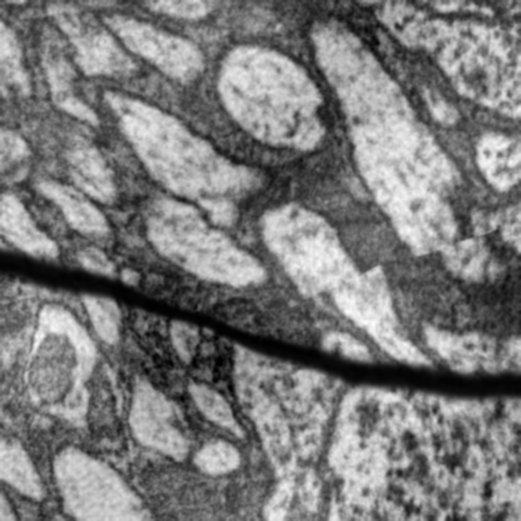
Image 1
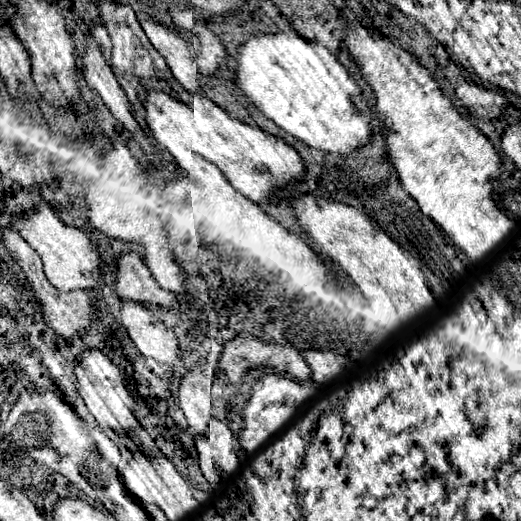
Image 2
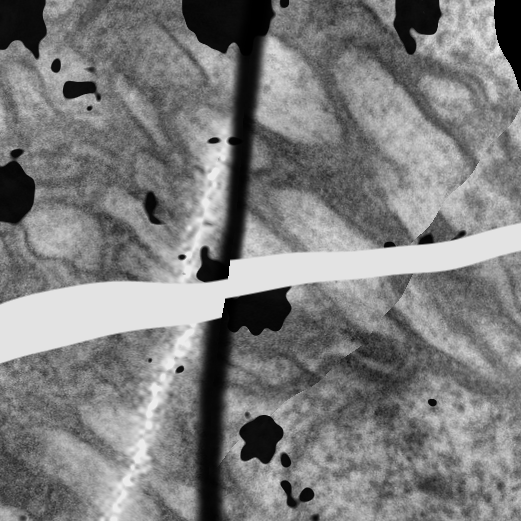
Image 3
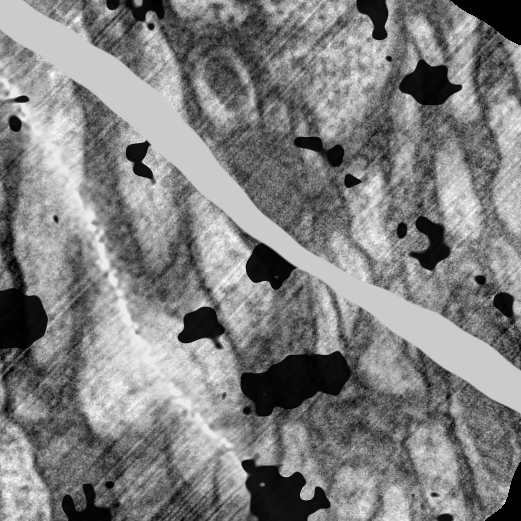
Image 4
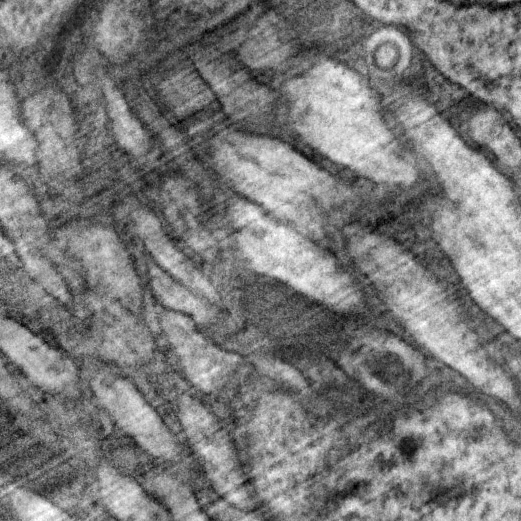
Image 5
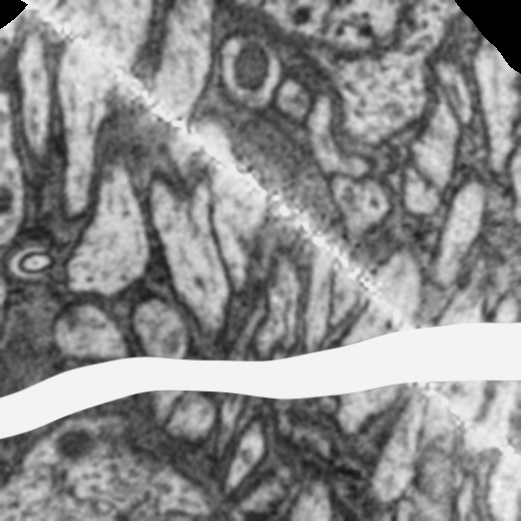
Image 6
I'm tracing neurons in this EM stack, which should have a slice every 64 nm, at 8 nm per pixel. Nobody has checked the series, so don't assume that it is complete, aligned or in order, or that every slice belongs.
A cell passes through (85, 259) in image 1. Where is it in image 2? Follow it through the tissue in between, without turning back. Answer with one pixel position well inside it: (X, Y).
(133, 279)

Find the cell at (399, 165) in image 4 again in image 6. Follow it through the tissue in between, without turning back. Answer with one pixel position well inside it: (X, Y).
(421, 195)

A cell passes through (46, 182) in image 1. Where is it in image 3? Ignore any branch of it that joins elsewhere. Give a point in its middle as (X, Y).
(128, 211)

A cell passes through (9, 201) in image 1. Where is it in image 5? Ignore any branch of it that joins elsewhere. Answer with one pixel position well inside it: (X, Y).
(112, 273)

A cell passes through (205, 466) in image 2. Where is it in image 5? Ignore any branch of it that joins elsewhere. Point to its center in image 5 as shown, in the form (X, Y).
(220, 461)

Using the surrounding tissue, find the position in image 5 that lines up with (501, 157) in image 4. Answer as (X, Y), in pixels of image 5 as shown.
(103, 458)

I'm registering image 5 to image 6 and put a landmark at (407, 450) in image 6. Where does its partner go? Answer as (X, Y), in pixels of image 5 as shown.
(50, 282)

